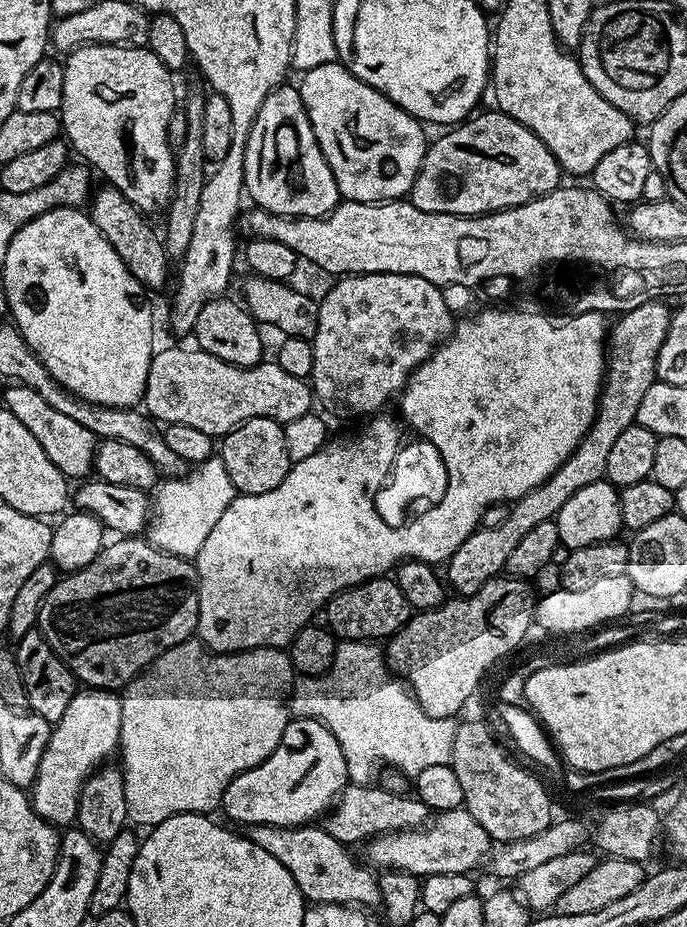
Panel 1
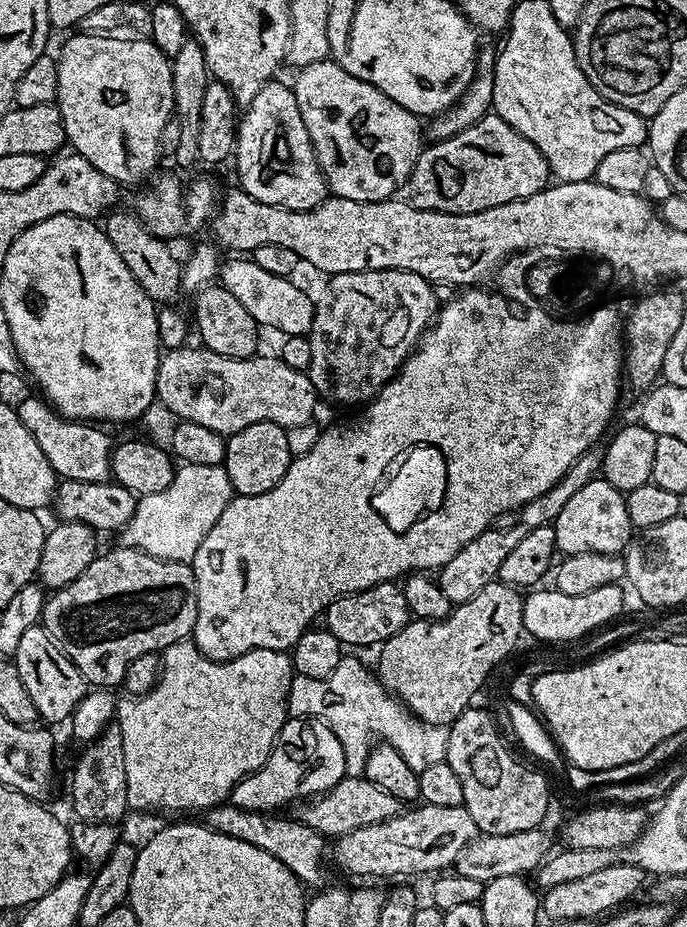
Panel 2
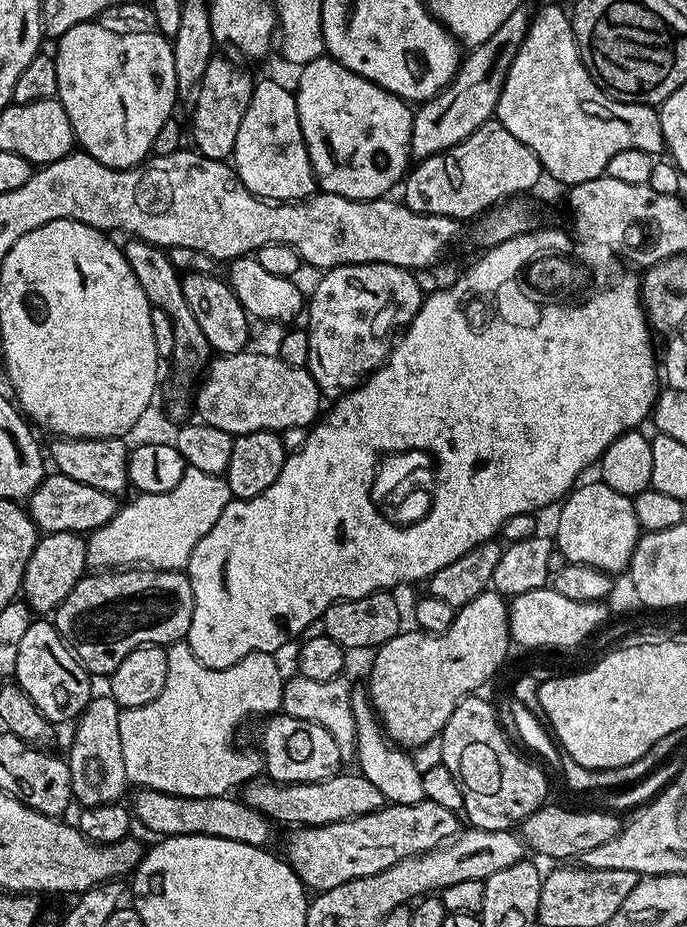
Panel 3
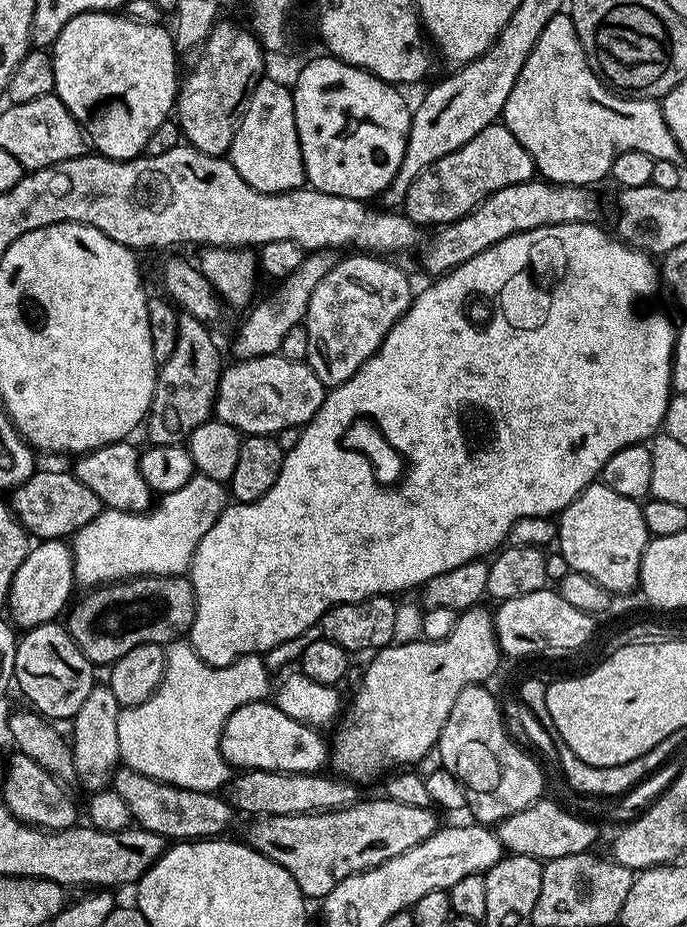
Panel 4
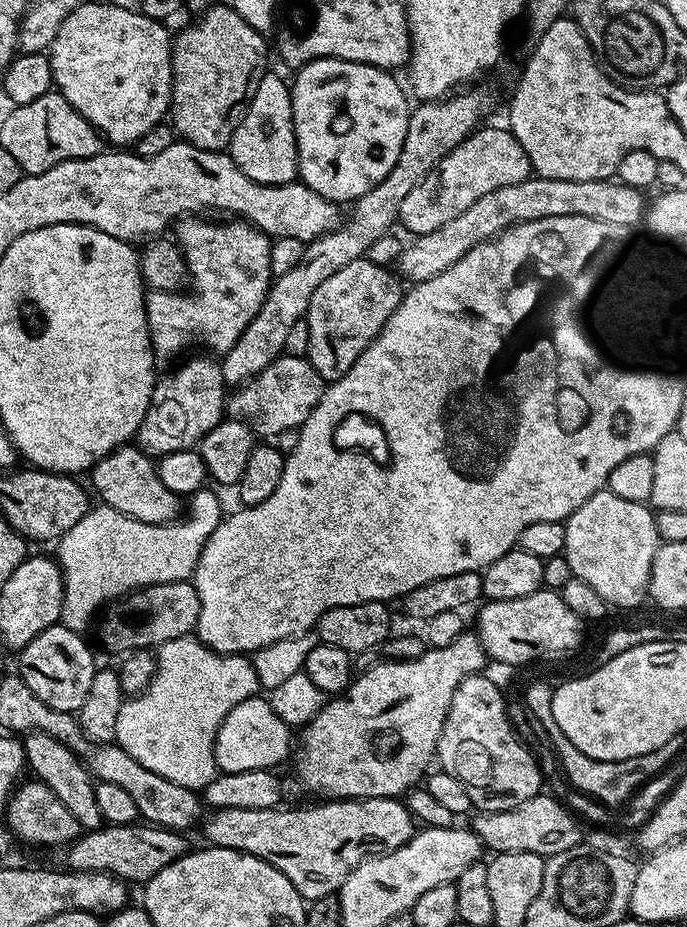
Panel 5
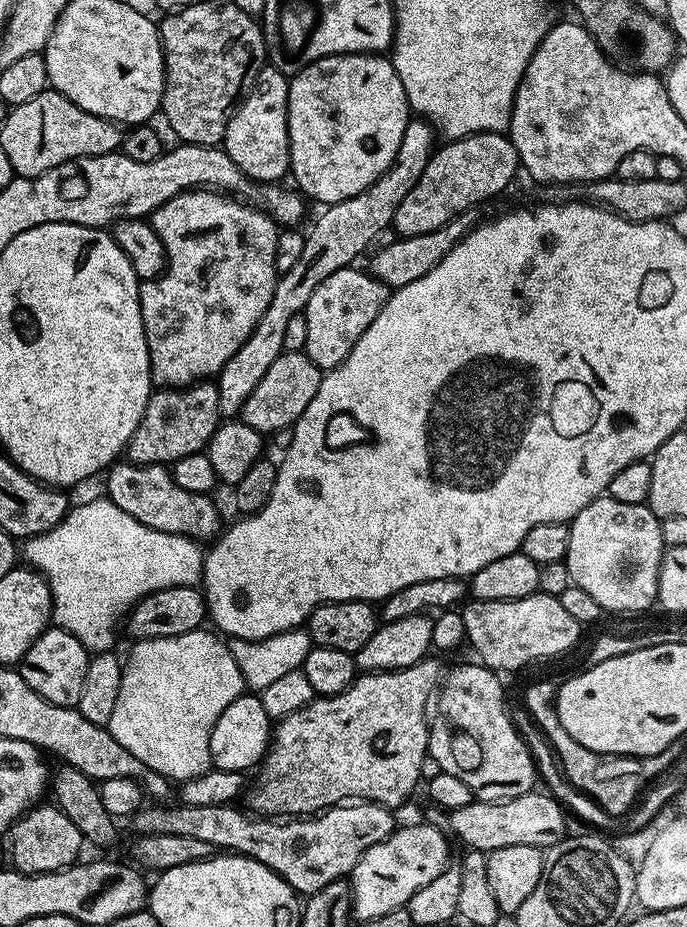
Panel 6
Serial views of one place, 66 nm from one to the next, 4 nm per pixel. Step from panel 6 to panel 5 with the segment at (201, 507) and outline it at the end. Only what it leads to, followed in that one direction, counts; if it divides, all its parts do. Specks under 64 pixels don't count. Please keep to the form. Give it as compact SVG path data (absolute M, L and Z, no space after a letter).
M135 446L117 448L106 458L99 460L90 470L91 476L93 484L91 487L94 492L94 487L96 487L96 492L100 495L99 503L105 508L113 508L138 522L147 524L170 524L181 515L182 500L179 496L169 495L167 497L169 508L148 508L156 492L158 494L167 493L168 487L163 484L153 457L147 456Z

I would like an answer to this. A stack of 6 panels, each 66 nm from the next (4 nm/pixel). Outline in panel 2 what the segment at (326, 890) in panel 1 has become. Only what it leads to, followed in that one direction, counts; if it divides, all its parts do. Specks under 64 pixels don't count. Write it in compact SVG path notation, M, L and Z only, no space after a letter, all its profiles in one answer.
M225 802L216 804L207 809L206 823L218 834L226 834L230 838L238 838L242 842L250 842L250 846L258 846L258 850L266 850L282 866L289 868L300 881L301 885L320 884L327 878L328 872L324 869L324 856L326 860L326 838L318 834L318 830L310 830L302 821L284 814L265 814L246 810L239 803Z

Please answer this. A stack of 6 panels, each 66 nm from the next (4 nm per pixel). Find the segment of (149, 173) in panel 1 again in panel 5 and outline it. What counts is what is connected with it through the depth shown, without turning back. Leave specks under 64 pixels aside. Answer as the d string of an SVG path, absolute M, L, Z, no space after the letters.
M86 2L82 6L78 6L78 10L74 10L66 18L66 22L62 22L62 26L58 30L58 34L54 38L50 49L50 59L52 62L52 79L54 81L55 91L66 98L66 102L70 102L70 106L74 106L74 110L78 110L78 114L82 114L82 118L89 120L96 131L101 133L103 139L112 146L132 146L135 145L138 138L142 138L142 134L146 134L146 130L150 130L150 126L161 123L169 115L170 105L172 103L172 41L173 37L168 36L168 32L164 29L165 25L159 20L151 20L149 16L144 15L143 11L136 10L131 12L128 8L123 8L120 4L92 4Z

